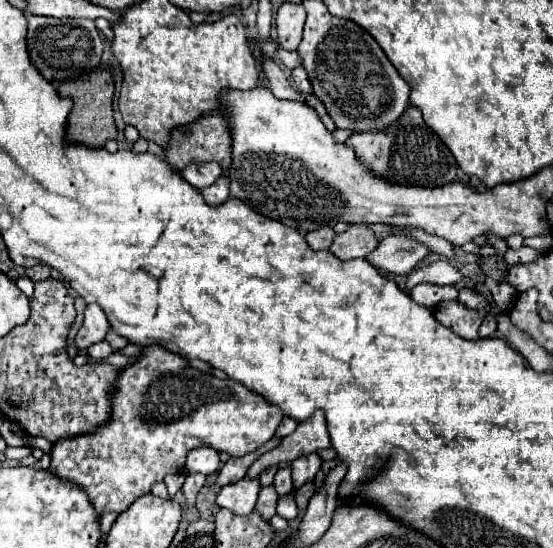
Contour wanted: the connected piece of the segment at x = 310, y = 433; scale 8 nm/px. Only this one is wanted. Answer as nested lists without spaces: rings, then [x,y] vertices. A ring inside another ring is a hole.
[[[315,412],[311,418],[301,422],[293,434],[285,436],[277,448],[257,458],[257,462],[253,462],[253,466],[247,470],[245,478],[259,478],[259,474],[269,466],[291,464],[295,458],[319,452],[321,448],[331,448],[331,438],[323,412]]]

